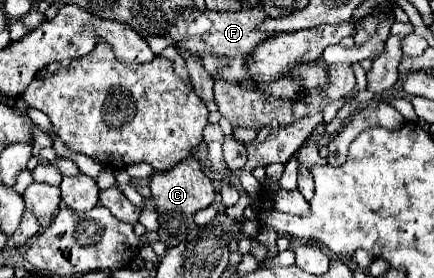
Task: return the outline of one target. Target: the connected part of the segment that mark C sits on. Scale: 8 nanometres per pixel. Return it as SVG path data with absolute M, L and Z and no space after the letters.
M189 157L185 161L181 161L179 165L175 165L171 171L165 171L165 173L155 173L149 181L149 187L151 187L151 201L157 209L157 213L161 215L159 217L159 237L161 241L165 241L167 247L175 247L179 245L181 241L185 241L187 233L195 227L193 225L193 215L199 211L199 209L205 209L213 203L215 199L215 189L213 189L213 181L199 169L199 163L197 159Z

